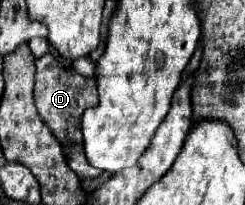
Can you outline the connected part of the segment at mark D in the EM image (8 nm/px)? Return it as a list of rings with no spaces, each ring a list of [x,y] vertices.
[[[44,54],[36,60],[36,86],[34,86],[34,100],[40,118],[46,126],[54,132],[62,146],[70,142],[82,142],[80,134],[80,116],[86,108],[98,104],[98,90],[94,78],[86,78],[78,74],[71,67],[66,68],[58,62],[56,56]]]

